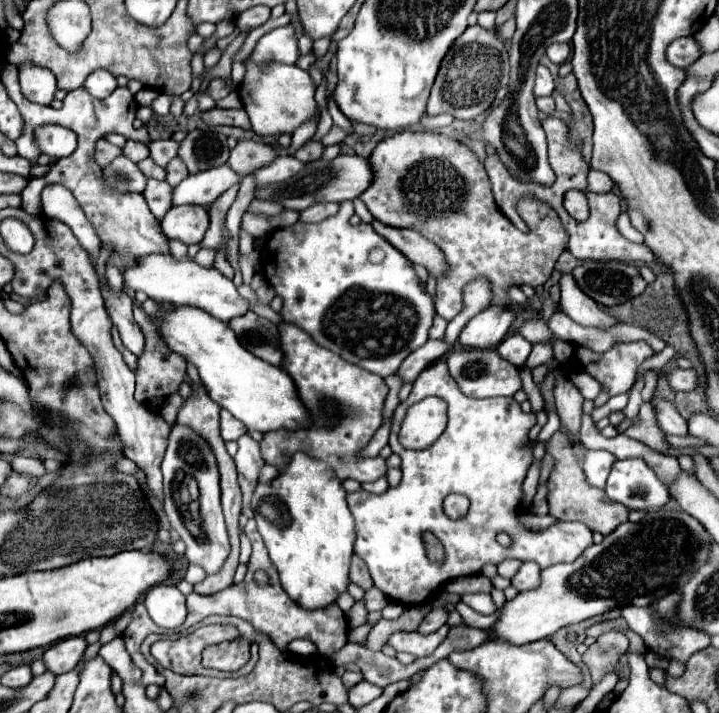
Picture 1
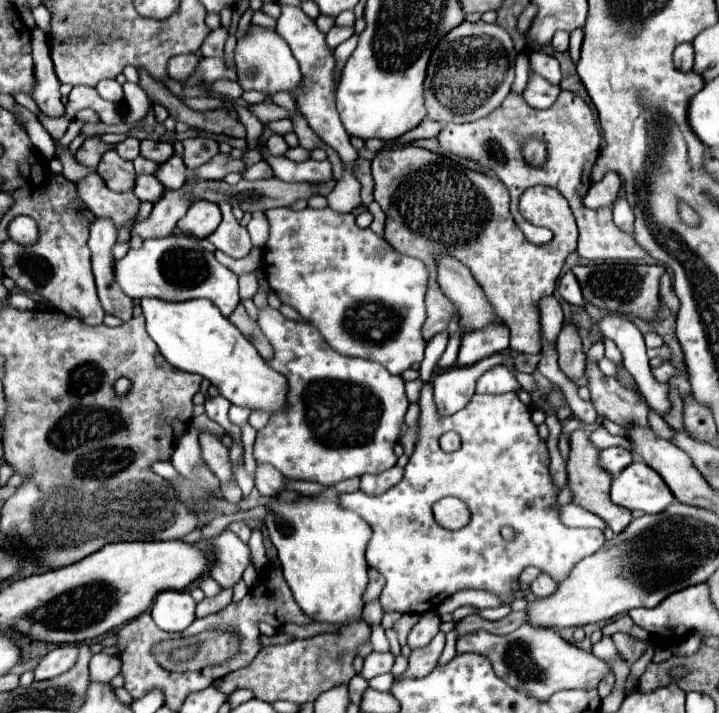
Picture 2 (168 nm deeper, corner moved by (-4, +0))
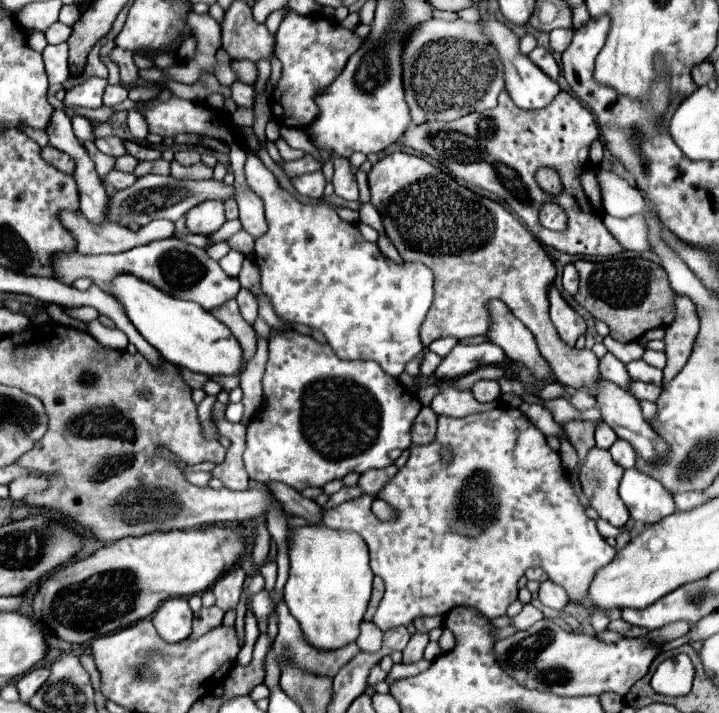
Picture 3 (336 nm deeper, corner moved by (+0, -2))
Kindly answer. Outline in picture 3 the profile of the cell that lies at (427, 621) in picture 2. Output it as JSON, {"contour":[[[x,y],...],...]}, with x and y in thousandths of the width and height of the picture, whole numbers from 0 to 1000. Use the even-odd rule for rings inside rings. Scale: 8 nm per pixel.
{"contour":[[[580,886],[577,892],[572,892],[569,903],[563,906],[561,912],[561,931],[574,931],[574,928],[583,928],[588,923],[588,912],[597,900],[597,892],[594,889],[586,889]]]}

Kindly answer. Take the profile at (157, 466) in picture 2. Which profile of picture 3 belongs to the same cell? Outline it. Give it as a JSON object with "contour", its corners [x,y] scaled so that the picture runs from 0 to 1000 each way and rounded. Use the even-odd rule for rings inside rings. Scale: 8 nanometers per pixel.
{"contour":[[[263,662],[263,665],[260,665],[260,673],[263,673],[266,679],[271,679],[271,682],[280,682],[280,684],[288,684],[293,670],[296,670],[296,668],[293,668],[291,662]]]}

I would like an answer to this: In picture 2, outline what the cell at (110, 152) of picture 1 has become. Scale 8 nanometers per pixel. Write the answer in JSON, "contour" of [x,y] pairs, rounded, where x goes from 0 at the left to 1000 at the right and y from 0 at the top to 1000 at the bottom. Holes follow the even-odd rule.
{"contour":[[[127,191],[115,199],[115,205],[104,213],[104,224],[113,227],[115,233],[124,233],[124,236],[132,236],[140,224],[140,219],[152,210],[152,208],[160,208],[160,205],[152,205],[146,199],[140,199],[138,191]]]}

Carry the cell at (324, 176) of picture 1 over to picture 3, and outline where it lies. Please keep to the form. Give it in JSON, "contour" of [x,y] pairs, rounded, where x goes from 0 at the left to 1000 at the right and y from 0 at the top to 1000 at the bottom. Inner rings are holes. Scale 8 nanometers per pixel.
{"contour":[[[204,244],[188,252],[174,266],[163,266],[152,278],[149,292],[149,311],[160,311],[166,317],[202,317],[216,306],[232,306],[238,311],[246,311],[252,303],[260,300],[268,289],[285,283],[285,281],[316,281],[324,275],[324,261],[316,261],[302,252],[246,252],[241,247],[218,247]]]}

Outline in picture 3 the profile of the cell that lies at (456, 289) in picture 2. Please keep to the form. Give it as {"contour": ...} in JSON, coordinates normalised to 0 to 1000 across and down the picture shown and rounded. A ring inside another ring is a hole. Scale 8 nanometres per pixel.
{"contour":[[[686,421],[680,429],[686,443],[686,454],[677,468],[680,477],[694,482],[705,494],[708,505],[733,513],[747,533],[766,530],[769,519],[764,508],[752,499],[744,471],[694,421]]]}

